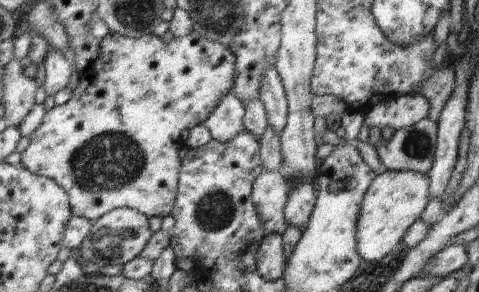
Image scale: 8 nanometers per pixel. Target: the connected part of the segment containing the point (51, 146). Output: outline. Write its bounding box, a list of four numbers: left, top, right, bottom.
[22,32,236,222]

